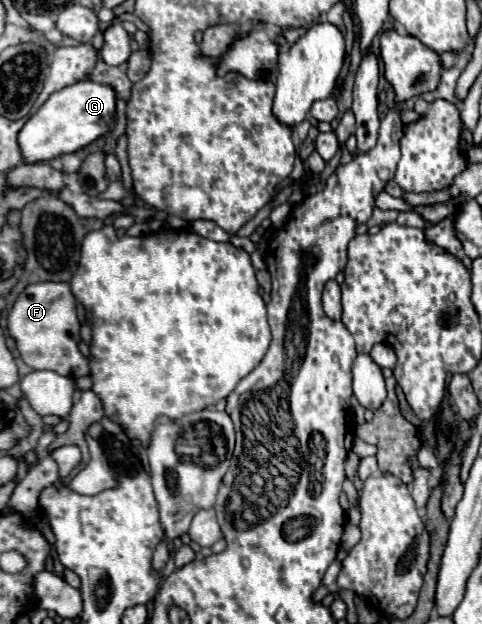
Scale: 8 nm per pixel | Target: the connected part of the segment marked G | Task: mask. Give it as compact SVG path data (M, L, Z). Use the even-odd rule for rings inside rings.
M84 78L68 88L54 92L46 104L28 118L24 128L18 134L18 142L26 162L52 160L60 154L78 152L84 146L92 144L98 136L108 134L114 128L116 120L116 92L108 84L94 82Z

